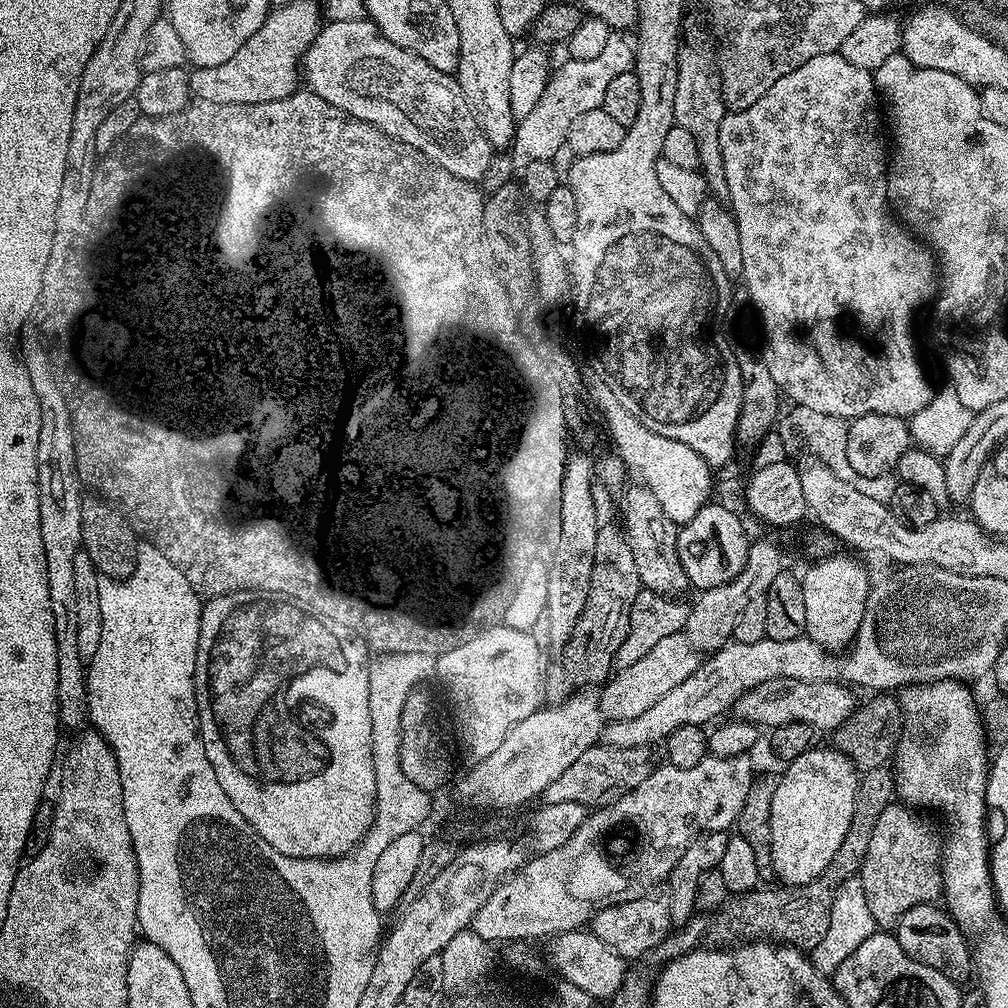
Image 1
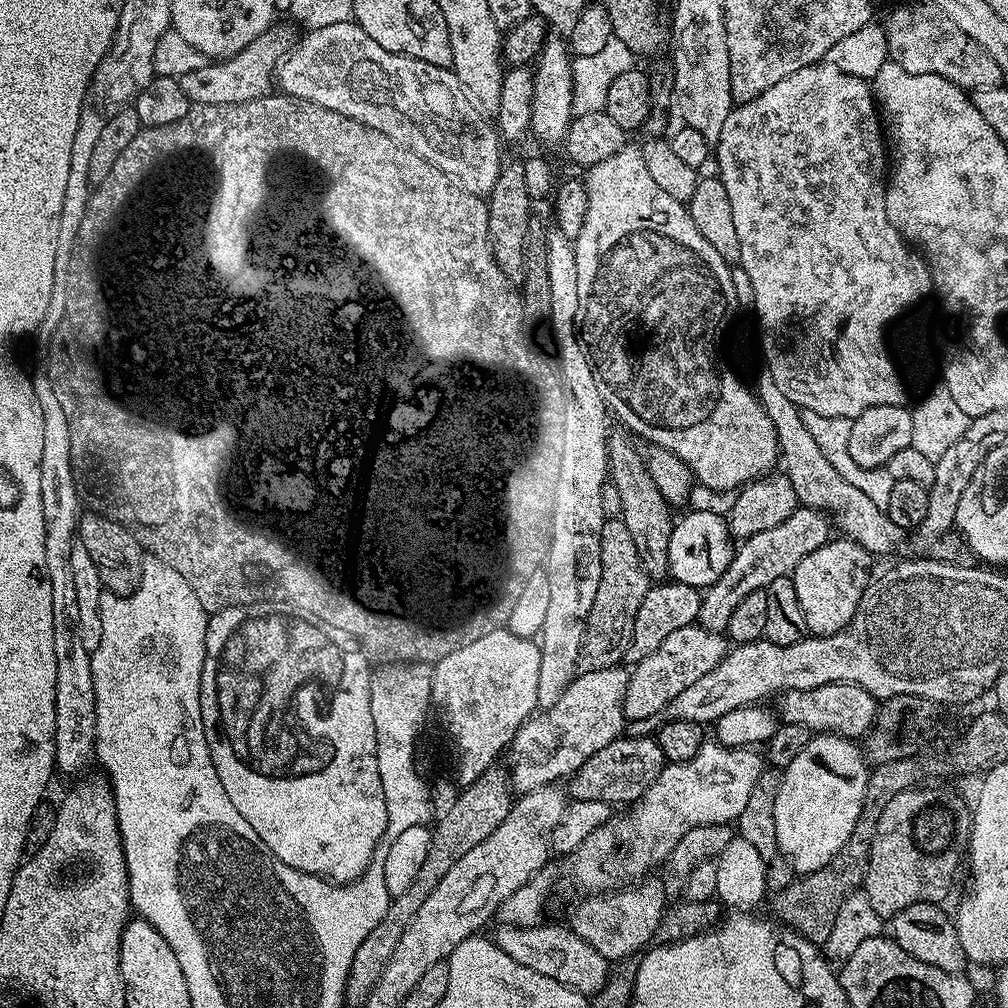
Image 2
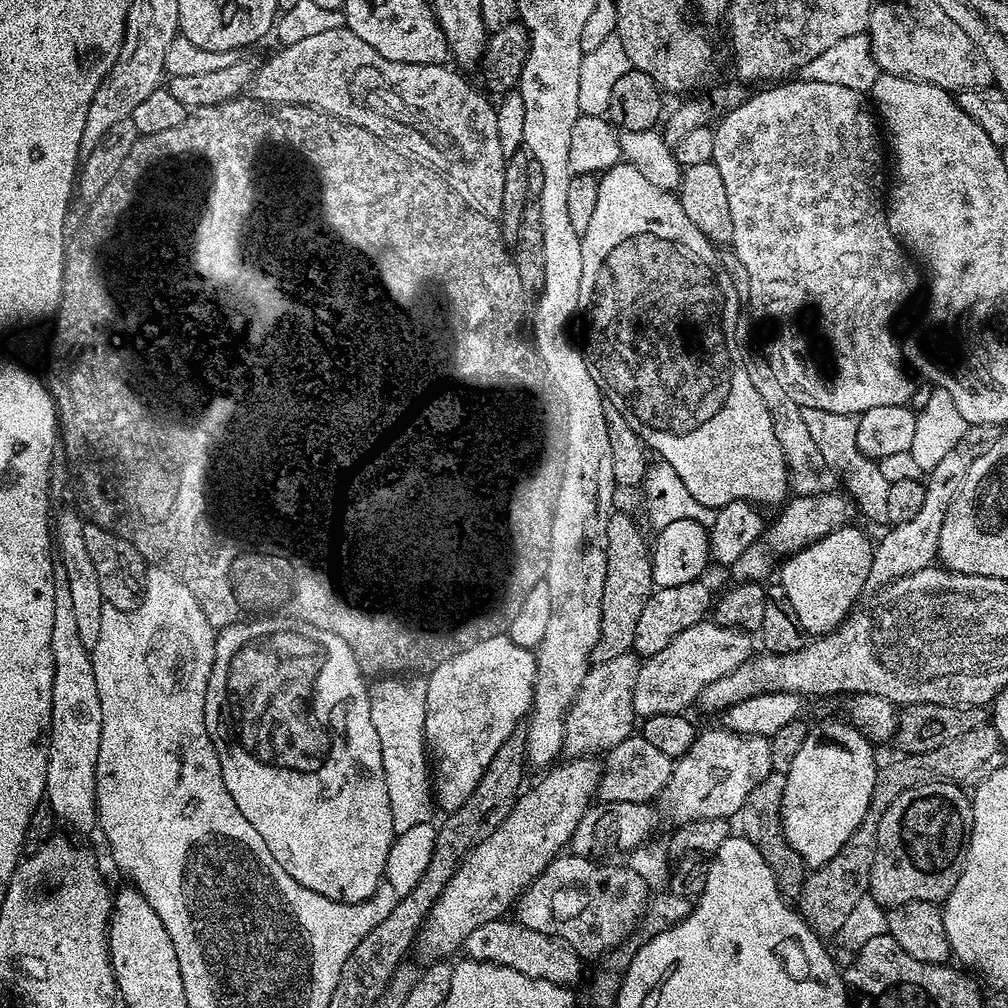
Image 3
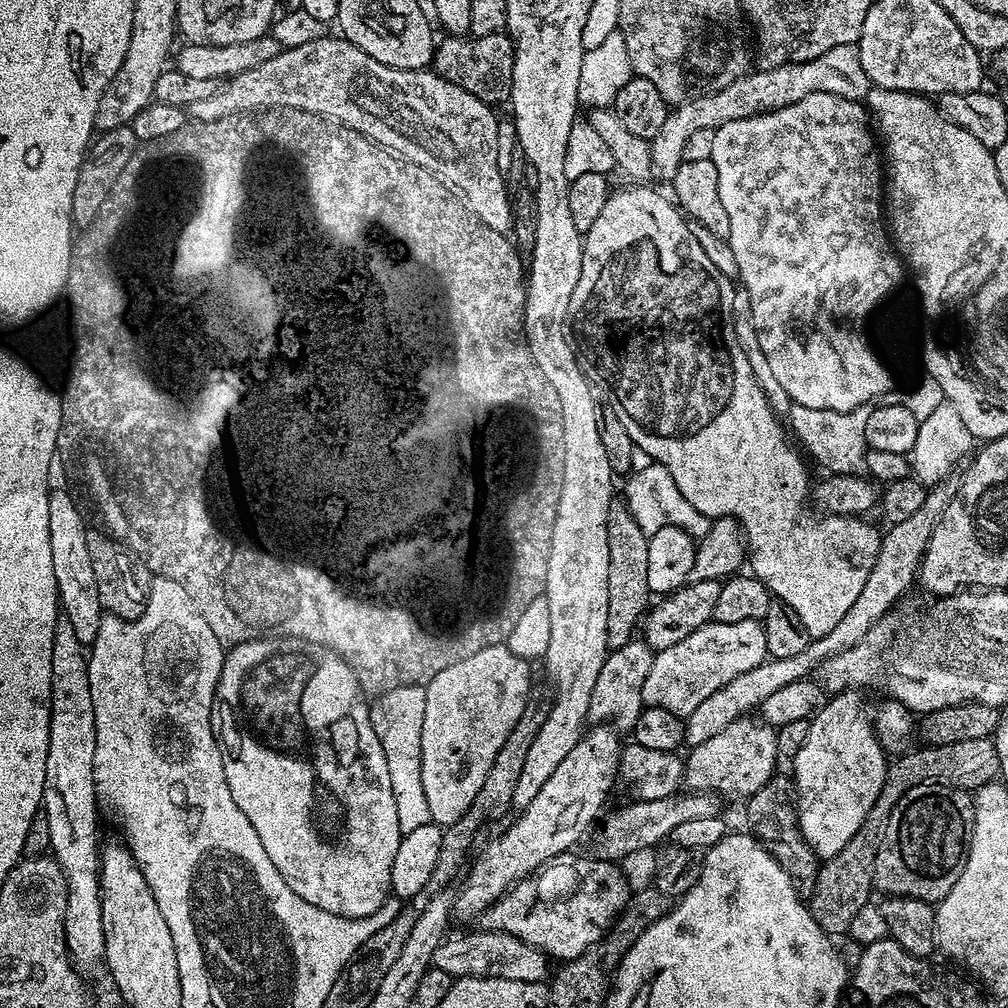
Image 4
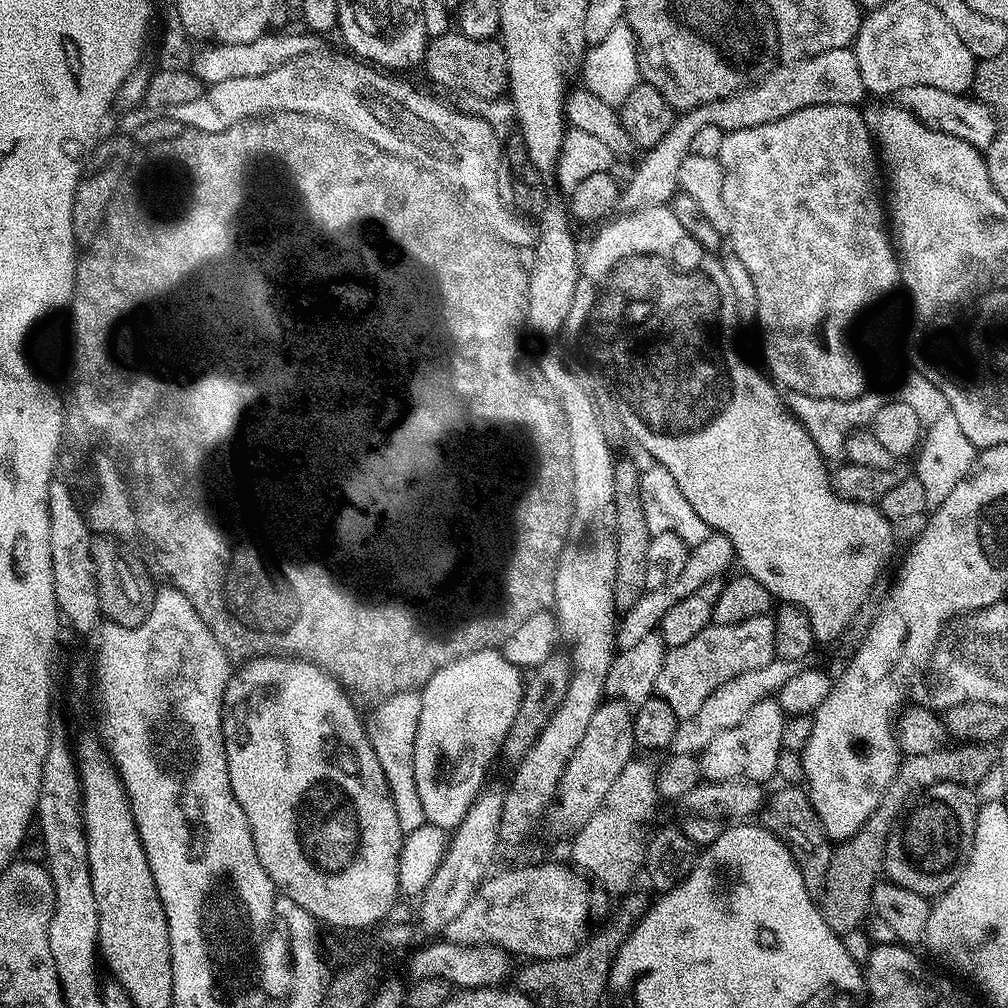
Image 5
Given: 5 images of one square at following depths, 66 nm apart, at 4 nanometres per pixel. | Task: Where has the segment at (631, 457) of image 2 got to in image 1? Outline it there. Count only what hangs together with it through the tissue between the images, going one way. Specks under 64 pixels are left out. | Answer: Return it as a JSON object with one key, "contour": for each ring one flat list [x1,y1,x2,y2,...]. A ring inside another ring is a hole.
{"contour":[[632,486,623,493,624,520,622,527,628,537,628,545,634,553,634,563,638,566,641,585,663,596,679,597,679,592,689,591,690,585,682,563,678,558,678,525,666,518,666,510,658,503,658,498,649,488]]}

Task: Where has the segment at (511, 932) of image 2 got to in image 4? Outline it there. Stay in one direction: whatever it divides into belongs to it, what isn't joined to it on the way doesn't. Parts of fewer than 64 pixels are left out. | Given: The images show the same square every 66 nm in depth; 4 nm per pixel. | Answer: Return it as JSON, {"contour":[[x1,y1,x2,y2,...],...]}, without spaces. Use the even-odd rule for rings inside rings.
{"contour":[[494,929,475,931,464,932,461,936,449,935,445,938,434,950,431,967,438,970,446,970,446,974,450,974,453,978,462,976,489,976,490,978,510,978,511,980,518,980,520,982,534,982,535,984,549,979,549,957,533,945,528,945,522,938,515,937,514,934,496,932]]}

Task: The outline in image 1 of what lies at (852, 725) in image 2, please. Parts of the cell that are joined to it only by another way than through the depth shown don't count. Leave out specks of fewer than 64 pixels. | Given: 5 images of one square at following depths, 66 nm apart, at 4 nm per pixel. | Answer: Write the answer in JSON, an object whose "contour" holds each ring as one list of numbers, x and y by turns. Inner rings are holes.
{"contour":[[774,678,742,693,730,712,735,719,745,720,764,730,780,728,790,722,806,722,817,733,831,734,857,710,858,700,852,697,852,692,849,685,834,680]]}

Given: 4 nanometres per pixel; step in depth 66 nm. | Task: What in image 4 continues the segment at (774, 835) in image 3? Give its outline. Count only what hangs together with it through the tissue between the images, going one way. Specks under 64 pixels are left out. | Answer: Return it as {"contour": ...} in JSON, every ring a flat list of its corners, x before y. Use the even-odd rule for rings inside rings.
{"contour":[[775,774,752,796,747,797,748,824,751,835,765,845,775,860,790,874,801,898,811,897,816,875,820,872,821,859,804,841,800,825,796,823,796,785,789,777]]}

